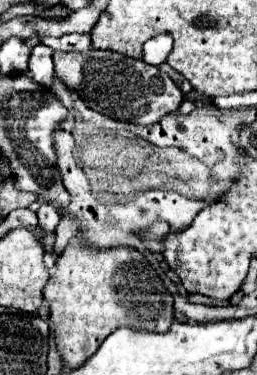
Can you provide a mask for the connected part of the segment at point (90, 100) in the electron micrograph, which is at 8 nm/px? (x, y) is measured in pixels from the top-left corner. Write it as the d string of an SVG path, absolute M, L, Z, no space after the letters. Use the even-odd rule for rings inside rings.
M91 50L83 54L55 52L53 62L55 72L65 82L65 86L75 90L89 108L113 120L131 124L155 124L163 116L175 112L183 102L183 94L175 82L157 66L149 66L143 60L133 60L129 56L107 50Z

